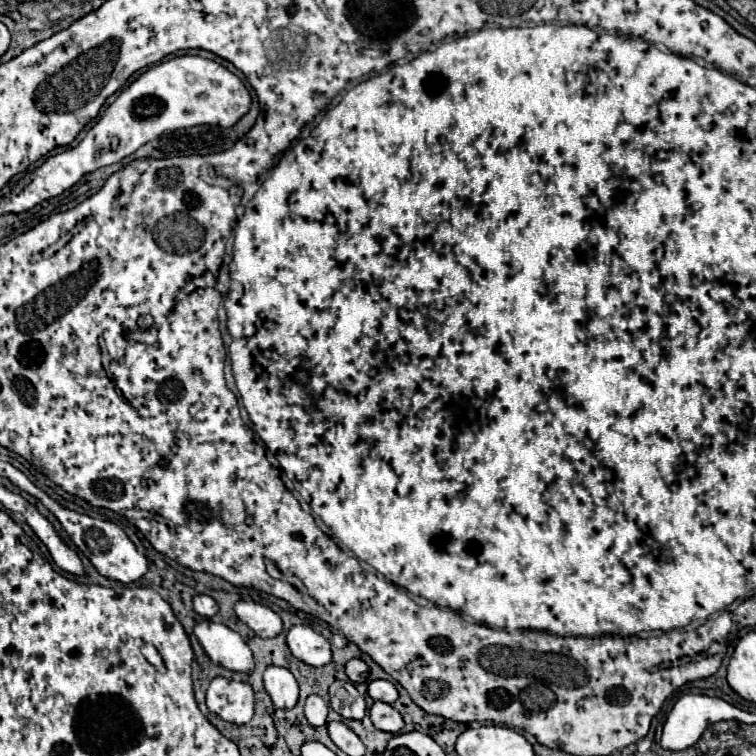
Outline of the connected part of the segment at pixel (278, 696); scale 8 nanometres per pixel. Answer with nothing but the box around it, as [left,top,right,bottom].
[264,666,298,708]

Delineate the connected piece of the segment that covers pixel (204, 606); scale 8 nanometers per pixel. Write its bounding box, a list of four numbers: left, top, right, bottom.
[194,594,218,618]

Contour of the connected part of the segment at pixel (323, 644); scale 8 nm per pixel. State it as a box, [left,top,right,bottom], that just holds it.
[286,626,332,666]

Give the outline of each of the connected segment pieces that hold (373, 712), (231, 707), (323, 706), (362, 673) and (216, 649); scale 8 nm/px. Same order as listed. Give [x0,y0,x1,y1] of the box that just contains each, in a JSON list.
[[370,702,404,734],[206,676,254,724],[304,694,328,726],[346,658,370,684],[194,620,254,672]]

